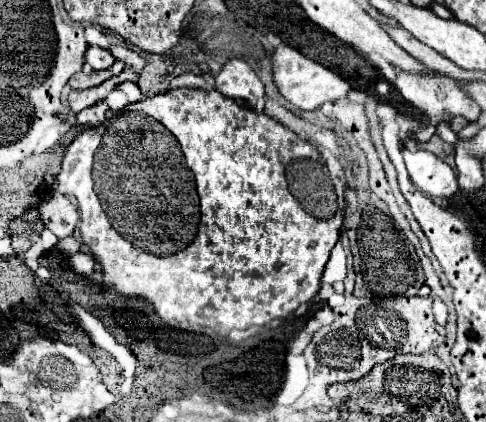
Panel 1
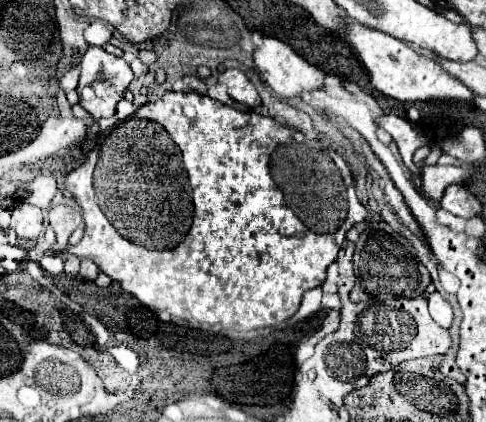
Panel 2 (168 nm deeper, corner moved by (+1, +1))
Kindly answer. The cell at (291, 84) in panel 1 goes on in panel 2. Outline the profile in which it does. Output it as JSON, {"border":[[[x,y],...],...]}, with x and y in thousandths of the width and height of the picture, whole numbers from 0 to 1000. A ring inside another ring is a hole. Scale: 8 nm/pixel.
{"border":[[[545,88],[541,92],[541,102],[521,126],[521,145],[525,145],[525,164],[533,168],[541,192],[578,230],[615,230],[623,220],[660,211],[660,201],[665,201],[669,173],[660,164],[652,164],[648,154],[632,149],[591,102],[574,97],[566,88]]]}

